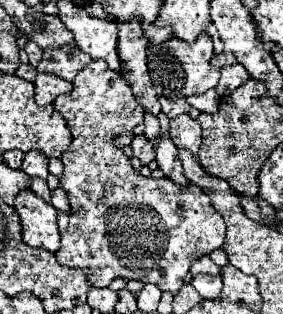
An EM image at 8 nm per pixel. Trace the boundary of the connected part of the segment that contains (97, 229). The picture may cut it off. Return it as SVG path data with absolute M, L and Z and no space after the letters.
M92 61L74 79L74 89L54 99L54 109L66 119L72 133L70 149L60 157L64 173L60 187L68 193L70 223L62 233L62 247L56 251L60 265L80 269L92 287L108 287L114 279L136 279L142 283L154 283L162 291L176 293L184 285L184 277L194 259L208 255L222 247L226 225L216 209L210 205L210 197L194 183L188 187L170 181L168 177L145 177L130 165L130 159L121 149L114 147L114 137L132 131L142 123L144 113L132 95L130 85L118 77L106 61Z

